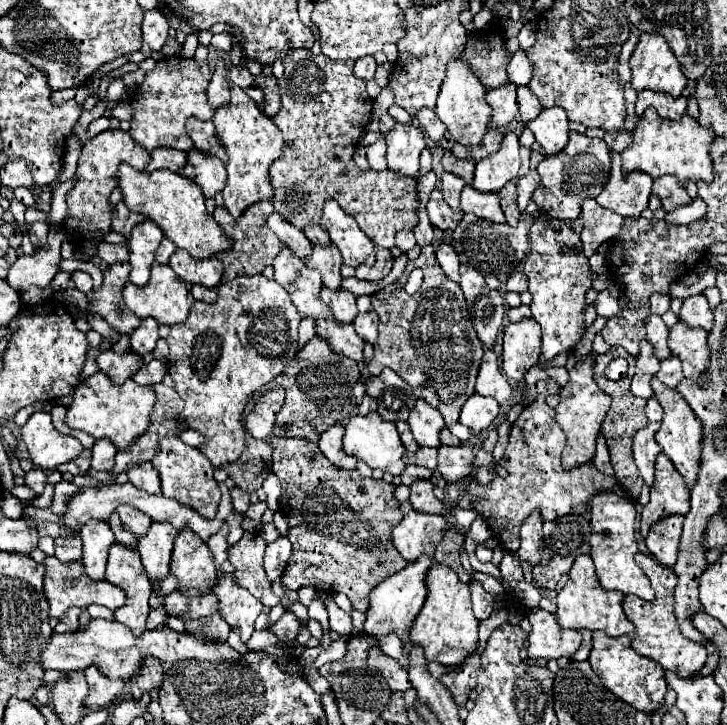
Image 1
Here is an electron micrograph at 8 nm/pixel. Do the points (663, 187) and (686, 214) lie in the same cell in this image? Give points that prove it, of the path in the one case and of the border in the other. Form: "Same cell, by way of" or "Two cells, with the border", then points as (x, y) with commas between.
Two cells, with the border (667, 212), (670, 212), (671, 210), (675, 211), (679, 206), (690, 204), (692, 202), (692, 199)

